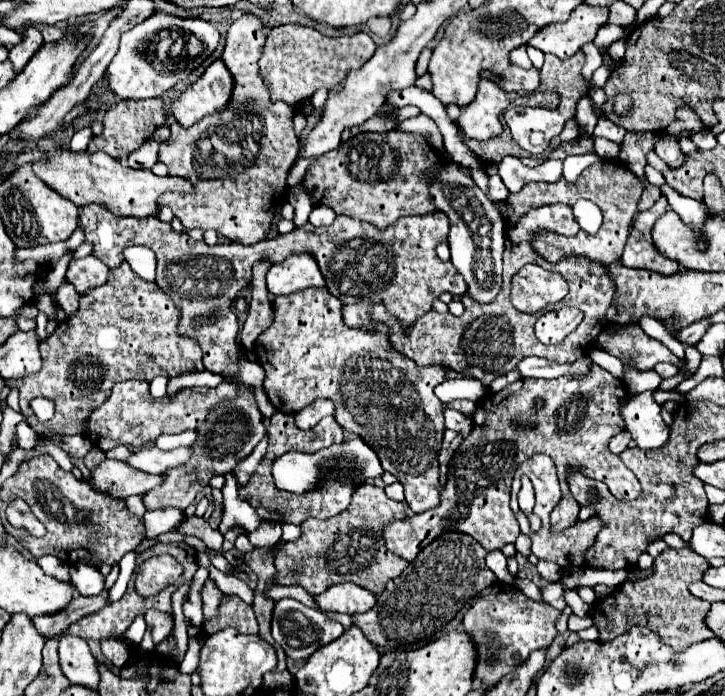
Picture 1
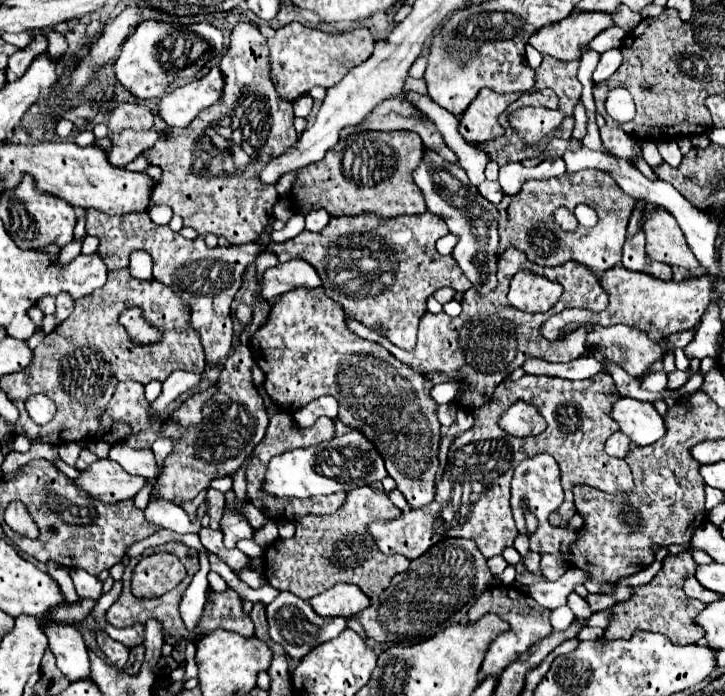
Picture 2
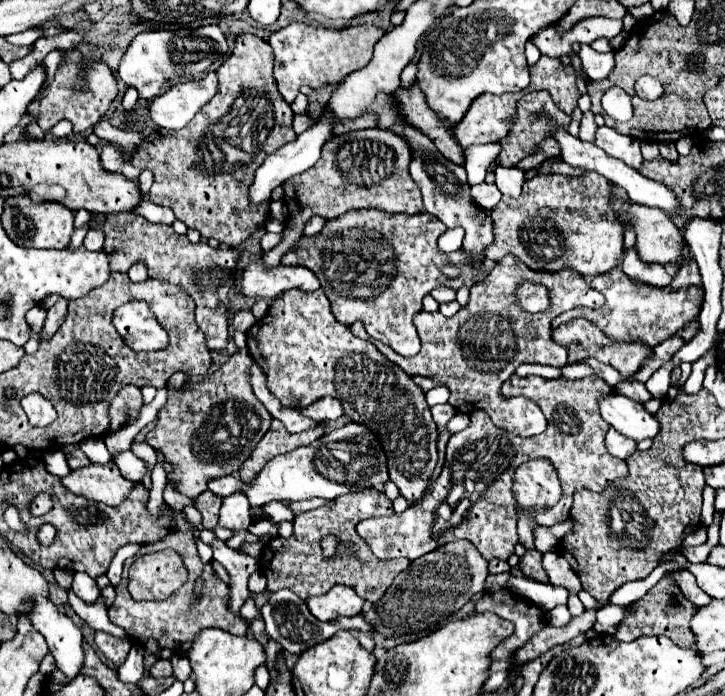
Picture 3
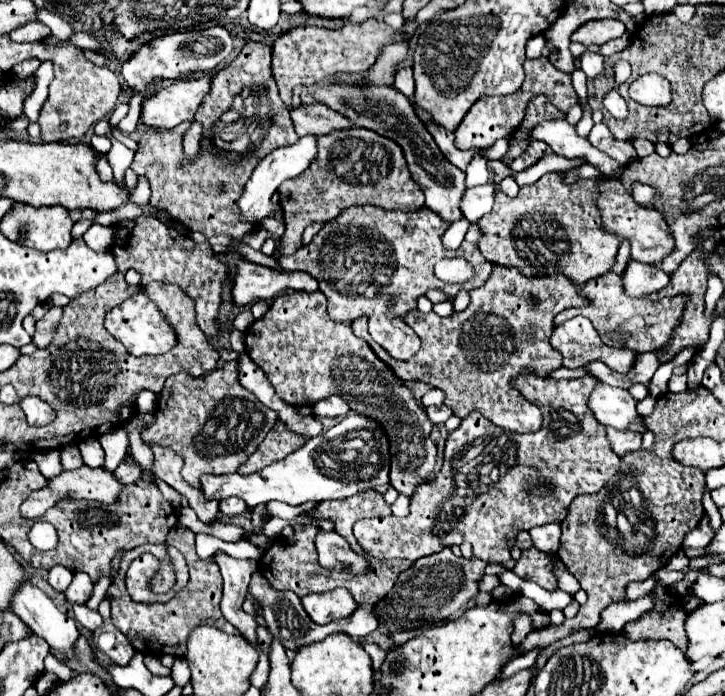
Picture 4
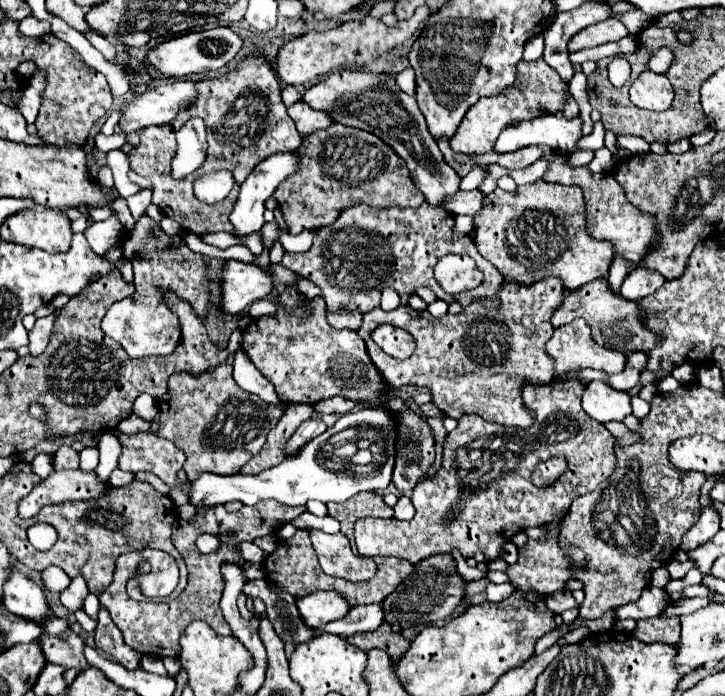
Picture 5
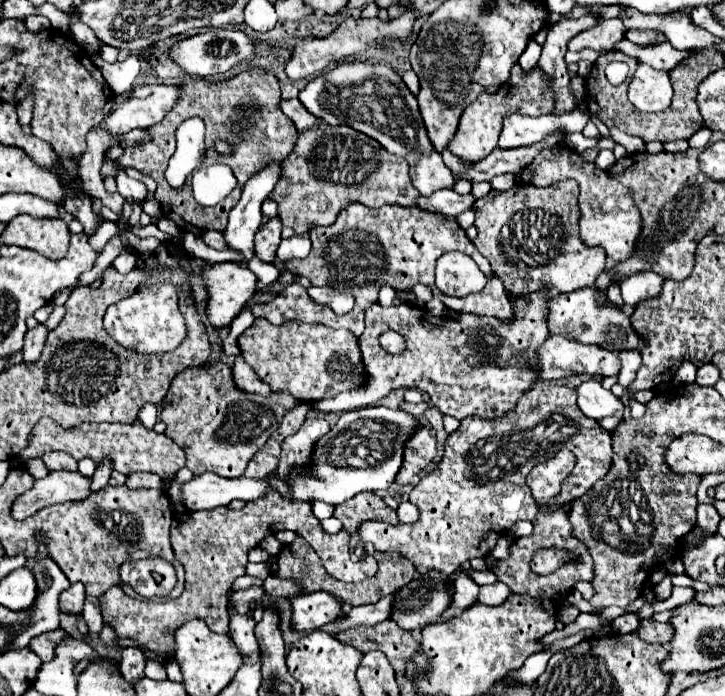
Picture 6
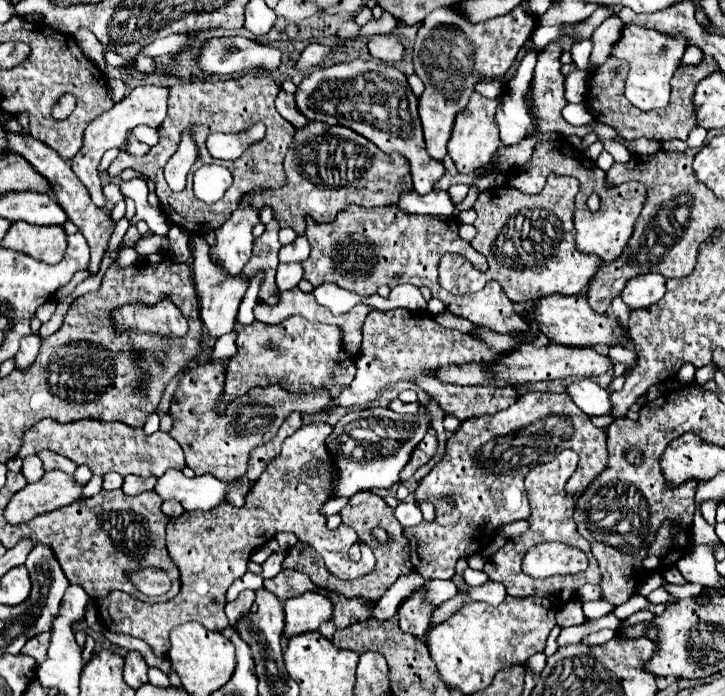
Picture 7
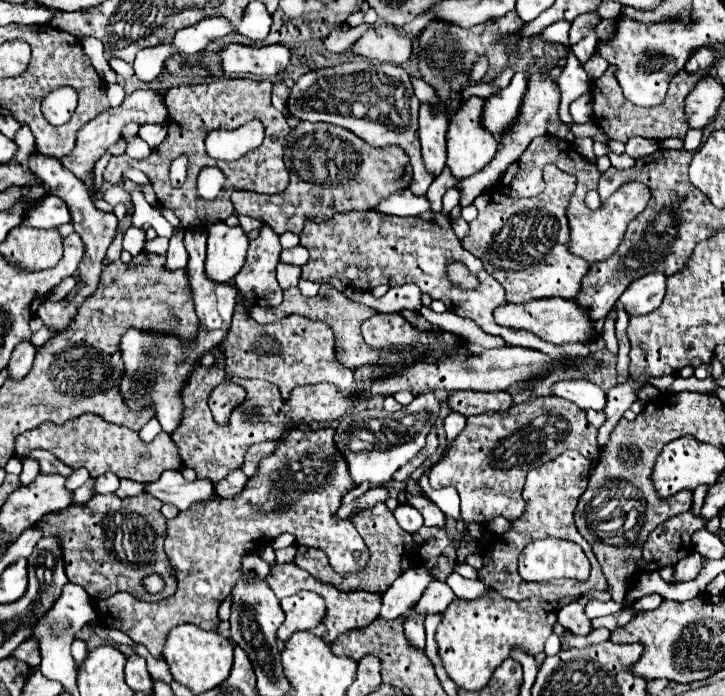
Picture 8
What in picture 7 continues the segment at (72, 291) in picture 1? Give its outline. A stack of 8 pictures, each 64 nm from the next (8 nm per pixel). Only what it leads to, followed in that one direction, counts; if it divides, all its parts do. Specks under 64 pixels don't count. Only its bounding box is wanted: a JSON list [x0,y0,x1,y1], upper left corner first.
[16,332,42,368]

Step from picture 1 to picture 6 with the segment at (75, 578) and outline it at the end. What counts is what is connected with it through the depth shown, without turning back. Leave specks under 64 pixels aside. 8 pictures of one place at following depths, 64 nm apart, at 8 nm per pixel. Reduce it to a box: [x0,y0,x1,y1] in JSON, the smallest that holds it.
[60,582,86,614]

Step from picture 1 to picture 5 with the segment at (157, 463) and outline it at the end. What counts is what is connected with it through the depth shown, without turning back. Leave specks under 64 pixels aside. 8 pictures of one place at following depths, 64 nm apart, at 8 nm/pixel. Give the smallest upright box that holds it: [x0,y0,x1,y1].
[110,468,134,486]

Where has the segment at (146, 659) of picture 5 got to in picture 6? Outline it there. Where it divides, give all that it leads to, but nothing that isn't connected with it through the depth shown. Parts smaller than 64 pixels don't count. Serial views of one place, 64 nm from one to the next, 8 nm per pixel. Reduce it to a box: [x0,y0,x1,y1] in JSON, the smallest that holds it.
[144,660,166,680]

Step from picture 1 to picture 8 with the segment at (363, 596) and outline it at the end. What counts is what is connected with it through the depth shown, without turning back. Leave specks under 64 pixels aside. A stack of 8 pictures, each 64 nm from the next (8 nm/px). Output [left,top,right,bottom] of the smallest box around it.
[276,592,326,640]

